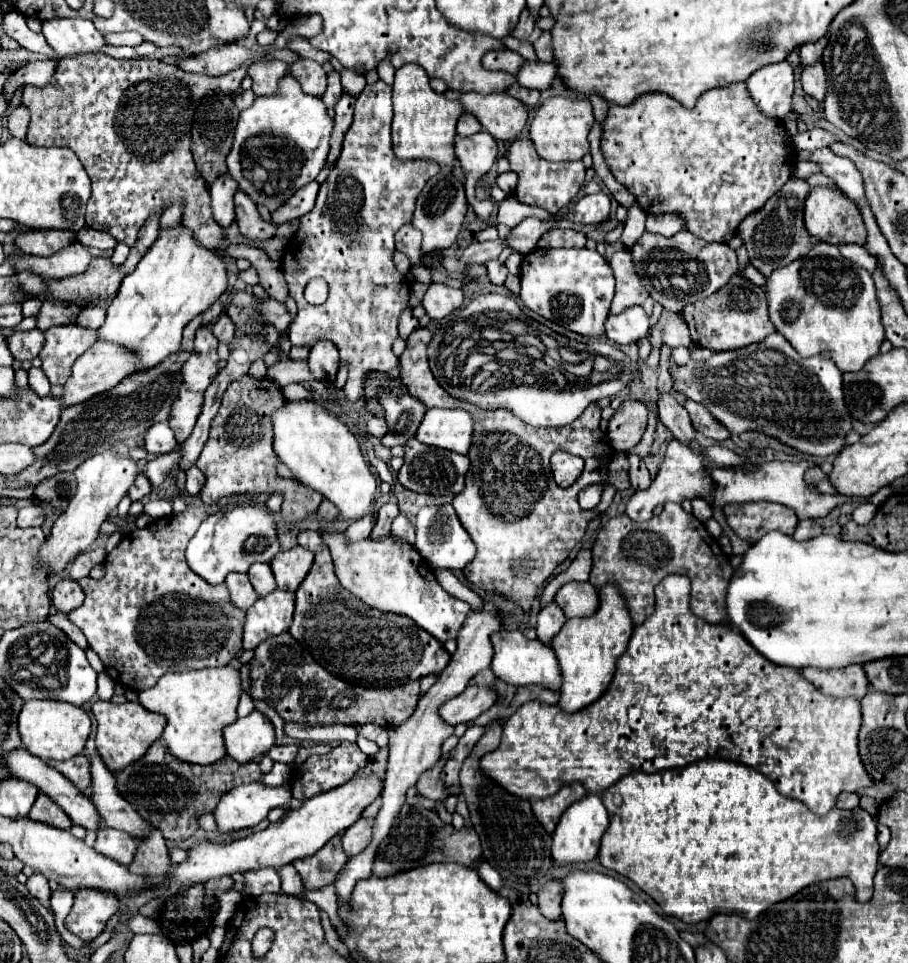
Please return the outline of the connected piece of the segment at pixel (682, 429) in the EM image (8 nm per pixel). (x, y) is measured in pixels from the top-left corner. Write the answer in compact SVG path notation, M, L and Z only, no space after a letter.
M661 393L659 399L661 399L659 421L675 435L675 439L685 441L687 445L699 447L699 445L693 441L695 431L693 431L693 425L691 425L691 419L689 419L685 407L683 407L671 393Z

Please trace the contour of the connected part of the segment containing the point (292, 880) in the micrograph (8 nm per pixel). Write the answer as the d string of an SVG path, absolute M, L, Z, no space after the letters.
M293 865L281 867L281 869L279 869L279 875L281 875L281 881L283 881L283 883L281 883L283 893L295 895L295 897L301 897L301 895L303 895L305 887L303 887L303 881L301 881L301 877L299 877L299 873L295 871Z

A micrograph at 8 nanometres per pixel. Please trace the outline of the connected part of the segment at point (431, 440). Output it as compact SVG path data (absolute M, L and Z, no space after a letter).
M427 409L419 441L465 455L473 443L473 417L463 409Z

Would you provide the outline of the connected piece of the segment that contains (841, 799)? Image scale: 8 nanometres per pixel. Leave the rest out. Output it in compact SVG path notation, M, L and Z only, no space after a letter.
M841 793L837 797L837 807L839 809L855 809L855 807L859 807L859 795L857 793Z

